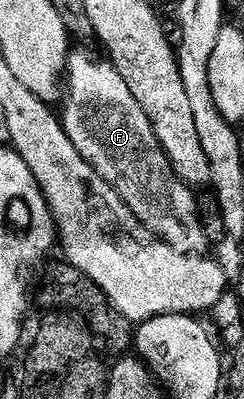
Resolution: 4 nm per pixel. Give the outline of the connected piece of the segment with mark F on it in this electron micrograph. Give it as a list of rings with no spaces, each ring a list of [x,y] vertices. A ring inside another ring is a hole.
[[[70,52],[67,76],[63,81],[63,102],[65,101],[65,106],[59,109],[61,126],[67,131],[71,143],[75,143],[75,151],[79,151],[79,155],[83,155],[83,159],[87,159],[87,163],[91,163],[91,167],[95,167],[95,171],[99,171],[99,175],[103,175],[103,179],[107,179],[107,183],[111,183],[111,187],[115,187],[115,191],[125,200],[127,207],[131,207],[133,214],[136,215],[154,235],[163,238],[167,244],[171,247],[175,247],[175,251],[179,251],[180,253],[204,254],[206,252],[205,229],[201,226],[200,215],[197,214],[197,201],[193,198],[194,190],[186,185],[184,181],[181,181],[179,175],[171,167],[171,163],[167,159],[167,155],[163,151],[159,139],[155,139],[155,131],[151,127],[151,119],[147,119],[147,115],[143,115],[143,107],[139,107],[139,103],[135,100],[135,95],[131,95],[131,90],[127,87],[127,83],[123,83],[123,75],[119,75],[119,71],[113,66],[112,61],[106,59],[104,56],[101,57],[96,57],[93,53]]]

